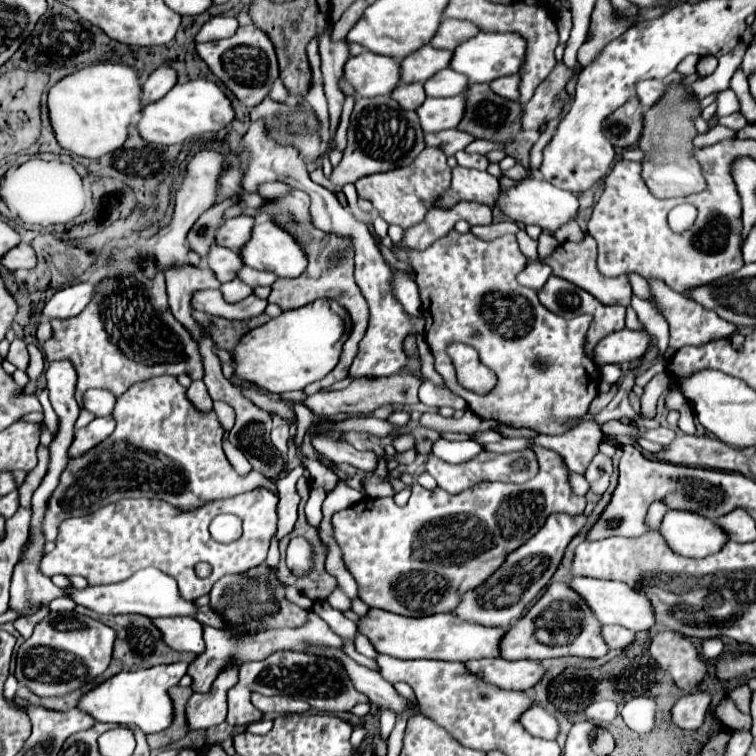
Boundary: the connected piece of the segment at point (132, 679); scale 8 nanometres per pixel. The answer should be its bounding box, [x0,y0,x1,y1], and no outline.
[80,663,186,735]

